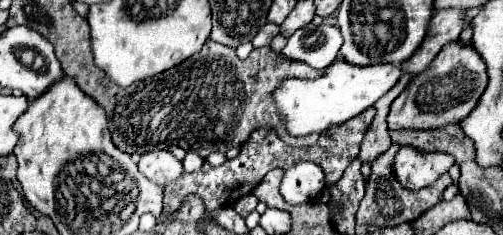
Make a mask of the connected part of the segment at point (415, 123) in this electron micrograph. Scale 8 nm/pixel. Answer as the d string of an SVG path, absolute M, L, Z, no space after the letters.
M458 41L454 45L446 45L432 65L426 71L414 75L414 79L408 83L408 89L402 91L390 105L388 129L436 129L464 119L478 103L482 89L486 89L484 67L486 65L482 65L482 59L472 47L464 47Z

